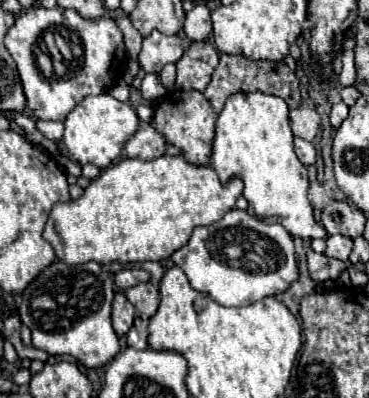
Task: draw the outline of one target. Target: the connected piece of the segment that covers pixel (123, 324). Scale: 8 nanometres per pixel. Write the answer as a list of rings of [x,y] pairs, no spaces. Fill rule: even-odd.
[[[118,292],[112,304],[112,326],[116,334],[124,336],[132,328],[132,322],[134,322],[134,306],[126,300],[124,292]]]

